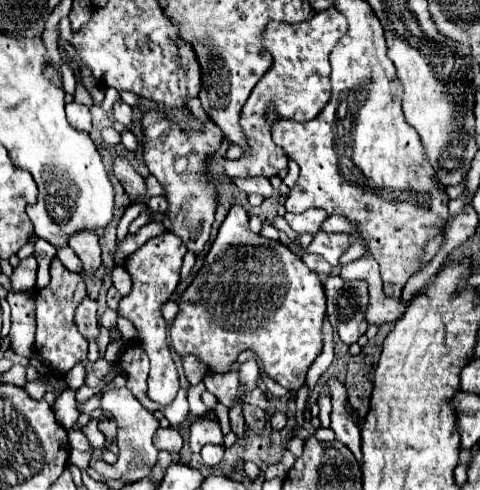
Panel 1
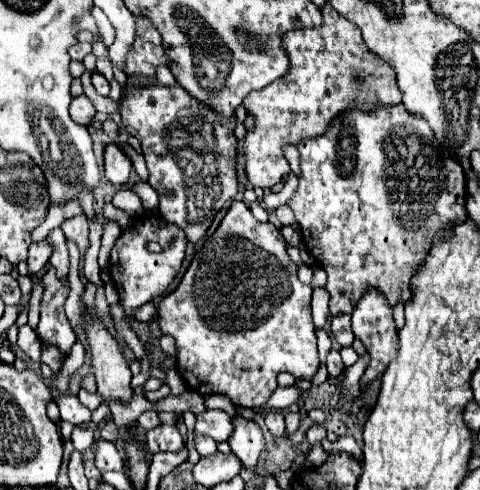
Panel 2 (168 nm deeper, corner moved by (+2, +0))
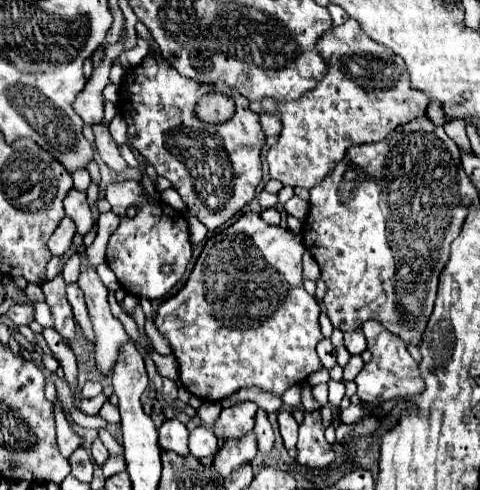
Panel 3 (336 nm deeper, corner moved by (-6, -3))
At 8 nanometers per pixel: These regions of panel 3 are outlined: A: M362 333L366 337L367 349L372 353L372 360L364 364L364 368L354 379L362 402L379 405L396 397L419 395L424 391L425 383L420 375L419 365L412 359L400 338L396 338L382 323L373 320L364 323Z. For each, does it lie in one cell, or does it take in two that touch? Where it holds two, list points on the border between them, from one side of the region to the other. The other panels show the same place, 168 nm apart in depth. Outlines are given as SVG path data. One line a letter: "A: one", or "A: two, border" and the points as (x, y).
A: one

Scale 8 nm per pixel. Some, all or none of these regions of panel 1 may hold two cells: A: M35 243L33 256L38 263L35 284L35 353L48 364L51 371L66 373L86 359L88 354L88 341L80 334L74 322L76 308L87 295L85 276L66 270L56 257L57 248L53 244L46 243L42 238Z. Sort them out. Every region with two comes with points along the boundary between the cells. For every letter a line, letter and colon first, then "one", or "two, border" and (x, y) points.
A: two, border (55, 257), (49, 263), (48, 282), (43, 288), (35, 290)

